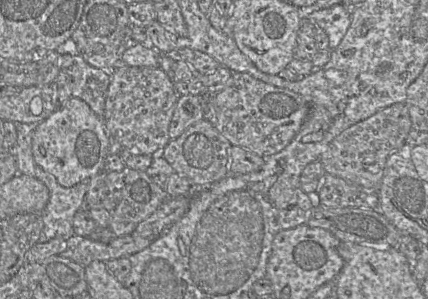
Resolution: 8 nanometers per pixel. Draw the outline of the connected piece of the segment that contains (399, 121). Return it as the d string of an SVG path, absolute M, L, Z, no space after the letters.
M405 103L392 104L341 132L329 144L319 161L326 173L369 190L375 190L379 195L387 159L406 143L411 129L412 122Z

